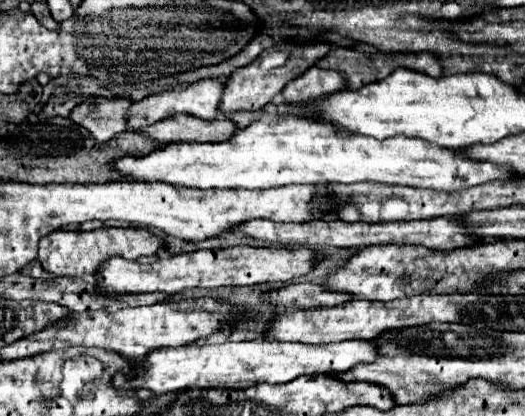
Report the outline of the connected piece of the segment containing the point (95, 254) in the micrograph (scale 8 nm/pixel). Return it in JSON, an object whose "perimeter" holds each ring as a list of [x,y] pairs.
{"perimeter":[[[105,227],[97,231],[53,231],[51,235],[45,235],[39,243],[39,263],[45,271],[53,275],[65,275],[65,277],[81,277],[81,275],[93,275],[97,267],[107,261],[111,255],[121,255],[125,259],[139,259],[145,255],[155,255],[157,249],[163,247],[163,239],[155,237],[147,229],[141,227]]]}

